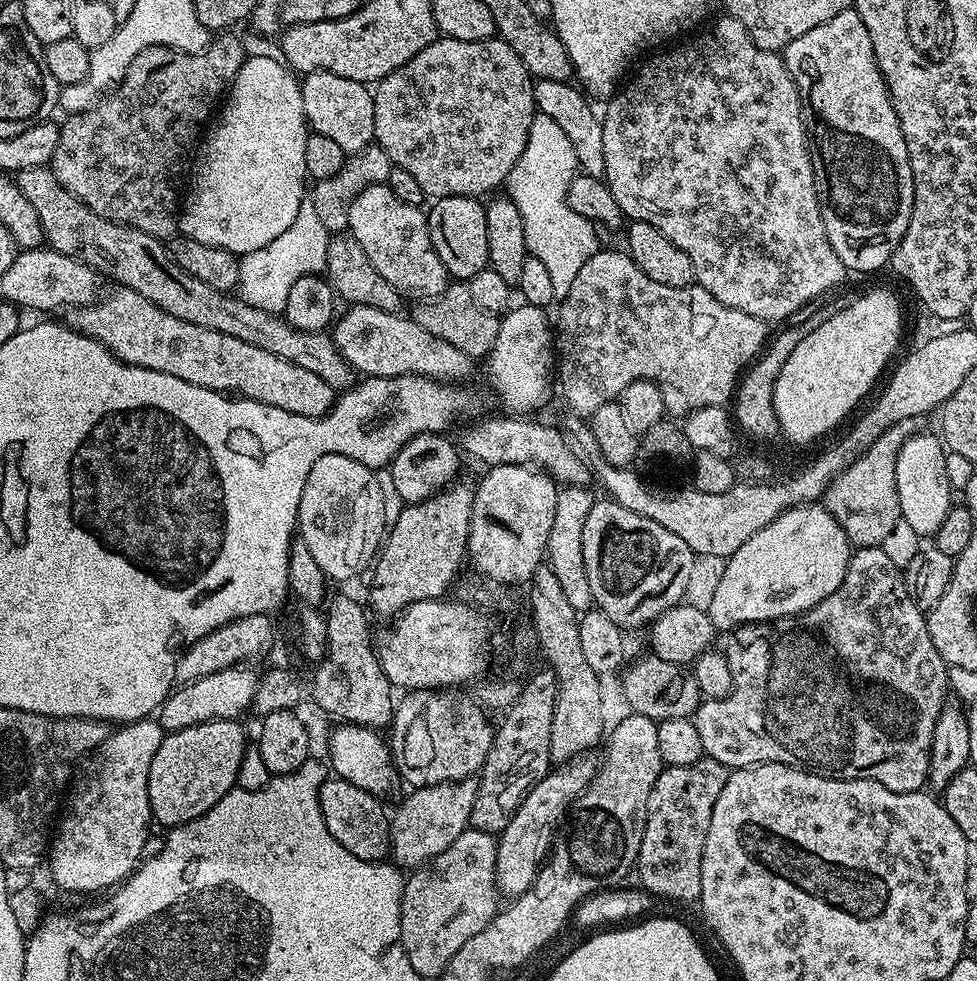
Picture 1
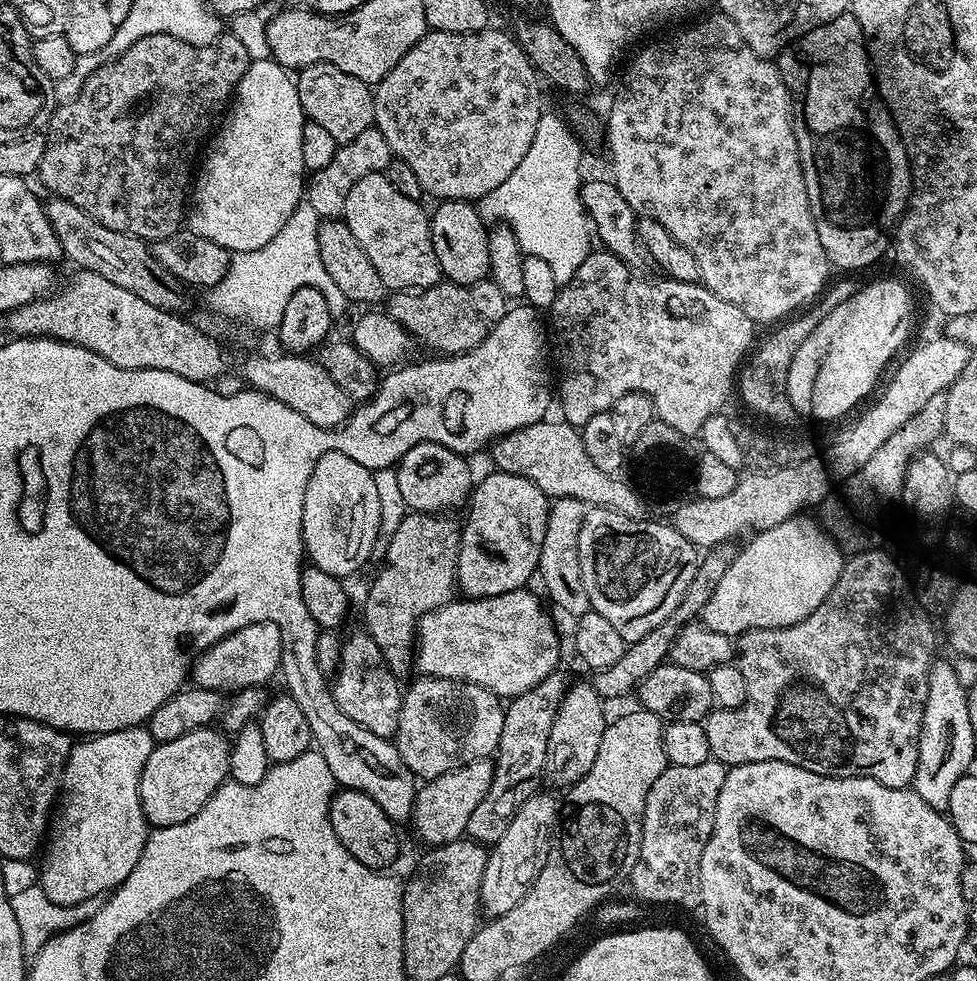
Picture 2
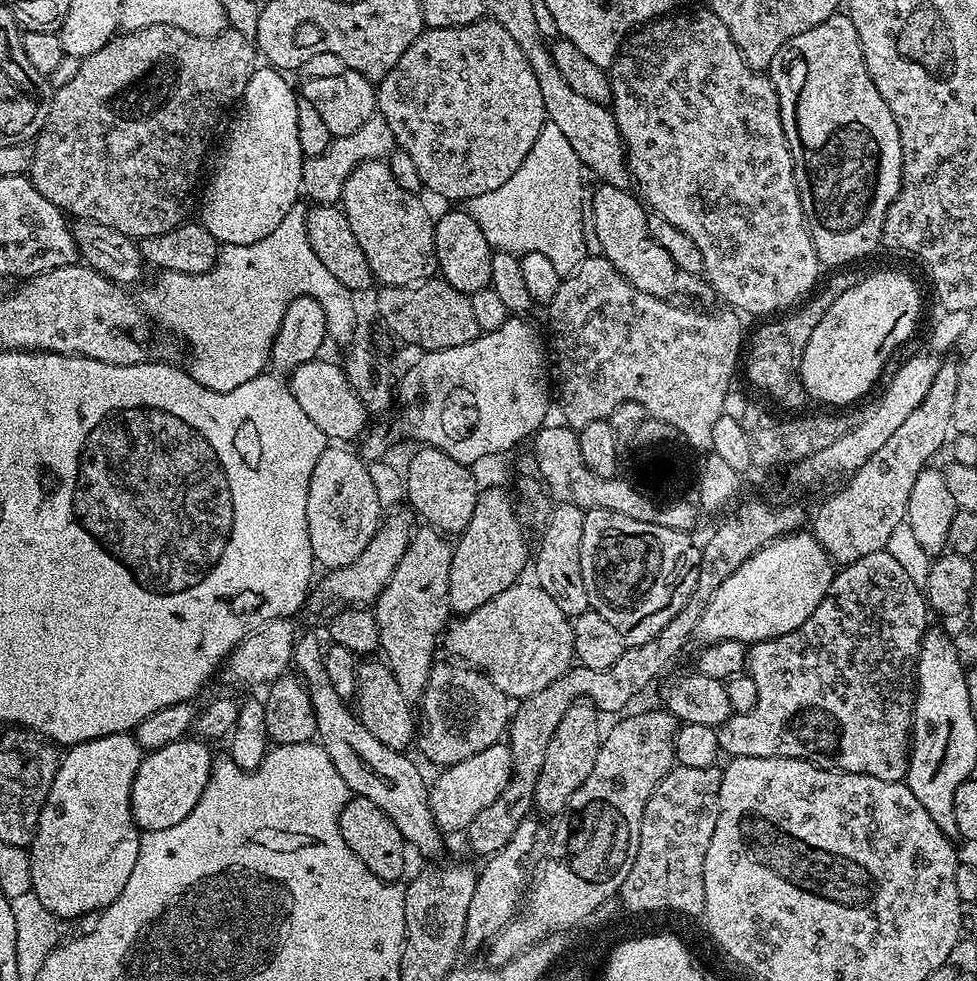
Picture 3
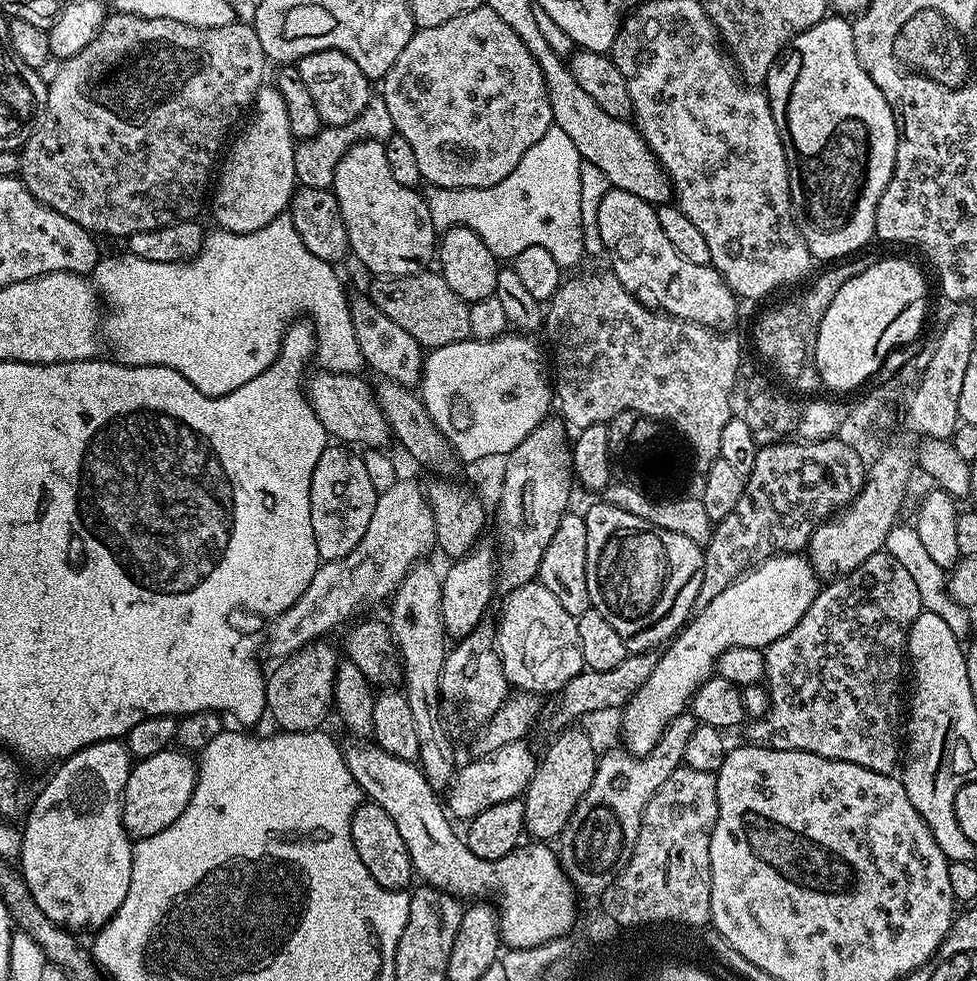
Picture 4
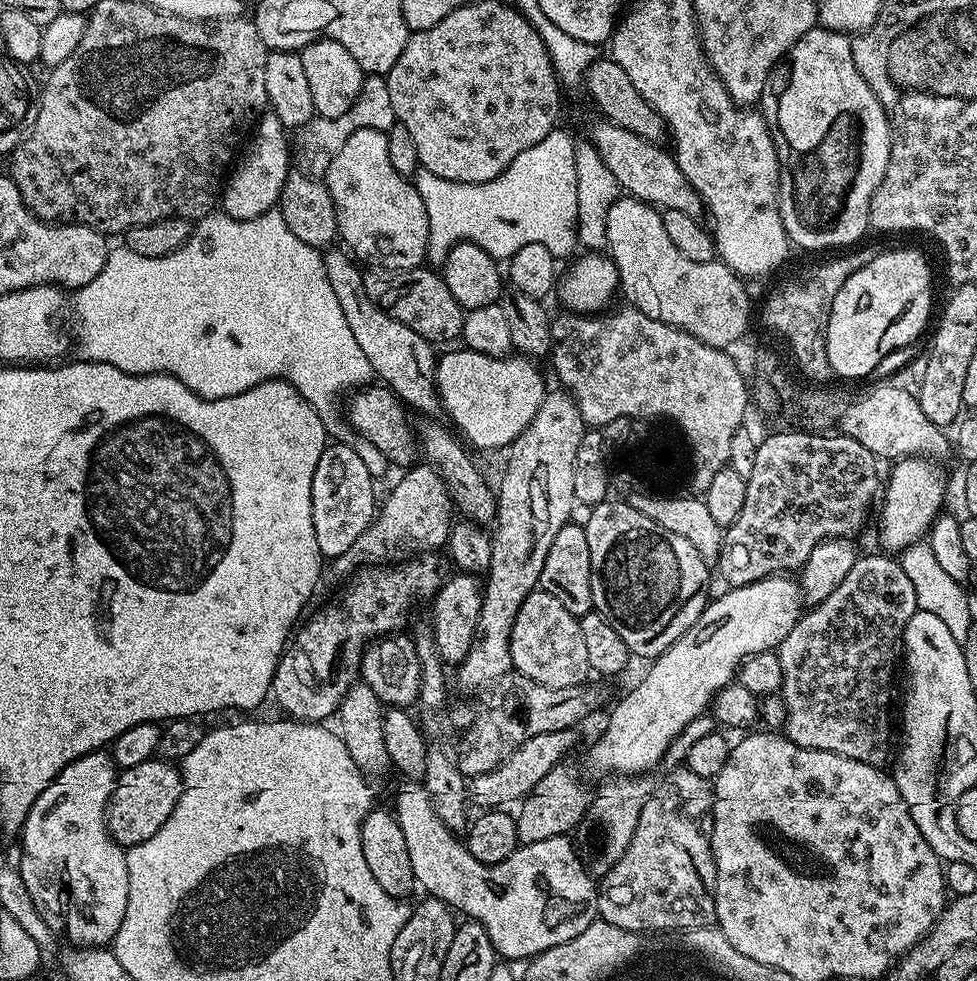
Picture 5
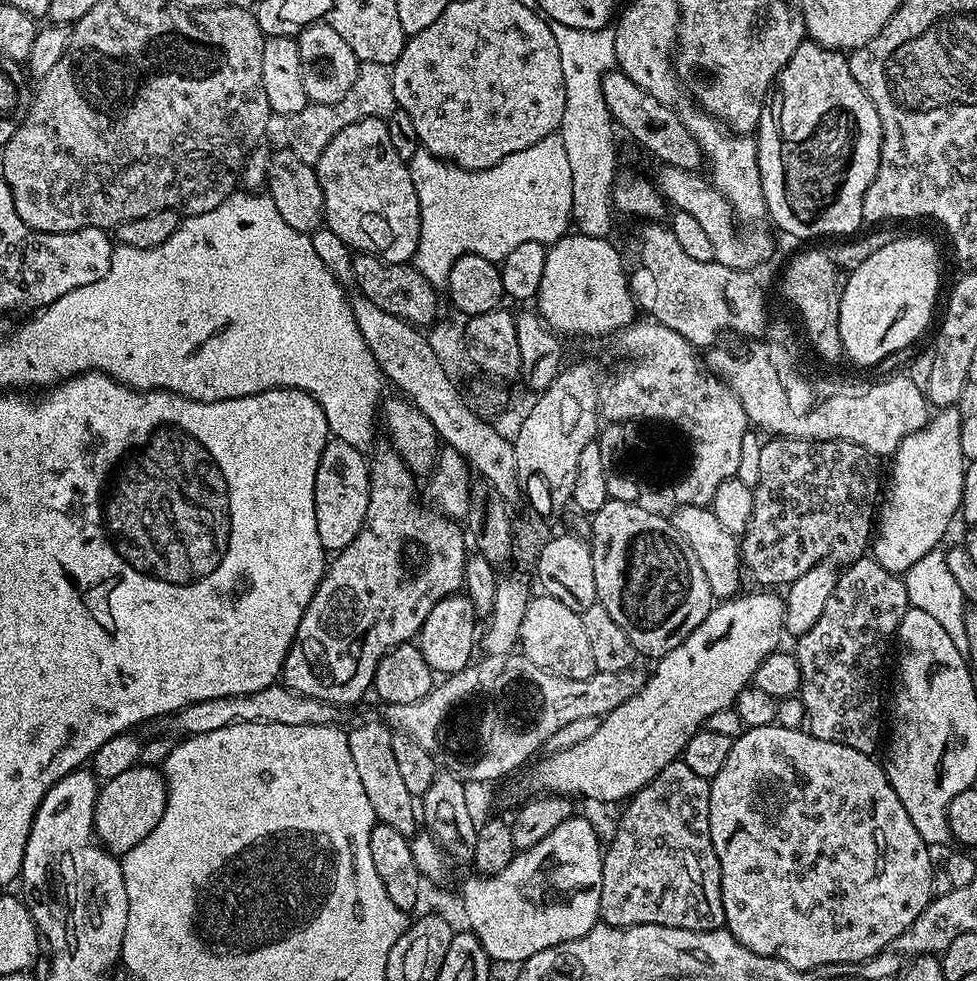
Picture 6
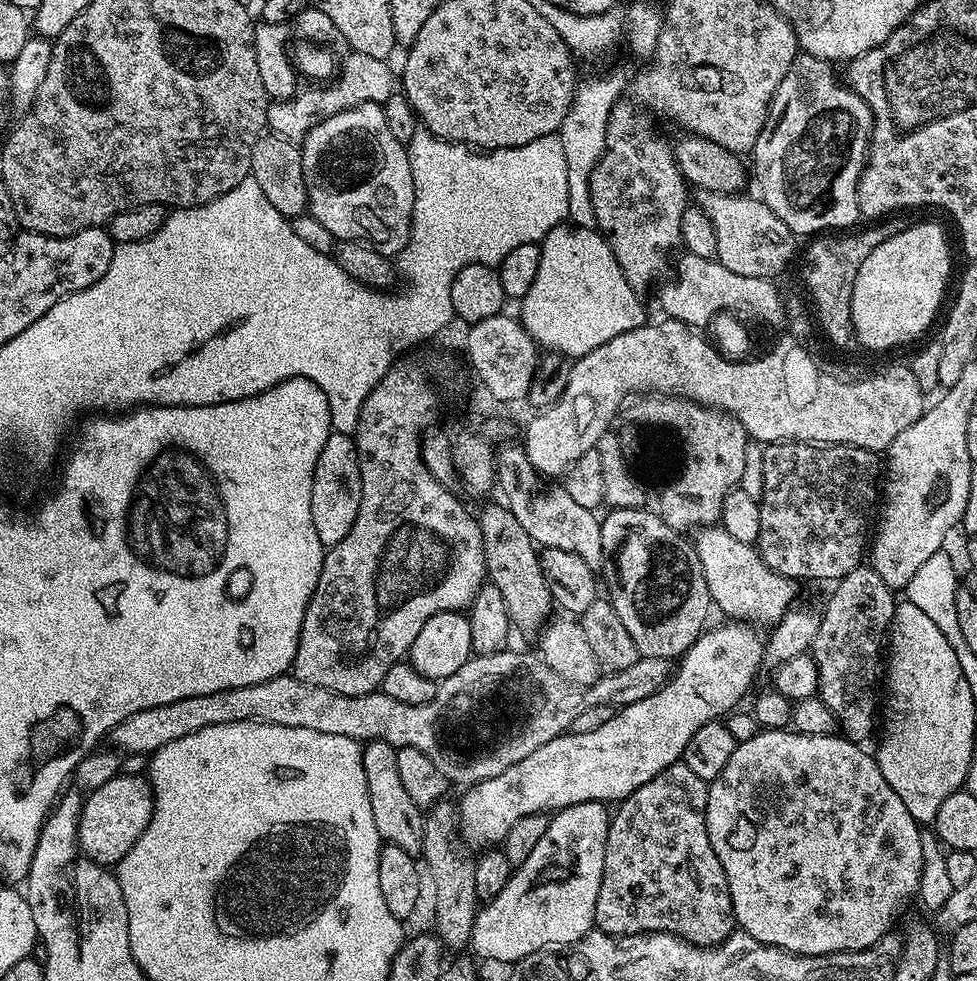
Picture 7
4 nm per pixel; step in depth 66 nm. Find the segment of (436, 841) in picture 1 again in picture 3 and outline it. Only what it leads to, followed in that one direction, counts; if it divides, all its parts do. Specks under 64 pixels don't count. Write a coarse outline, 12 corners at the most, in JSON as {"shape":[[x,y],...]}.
{"shape":[[507,743],[449,764],[428,789],[441,833],[463,833],[512,777]]}

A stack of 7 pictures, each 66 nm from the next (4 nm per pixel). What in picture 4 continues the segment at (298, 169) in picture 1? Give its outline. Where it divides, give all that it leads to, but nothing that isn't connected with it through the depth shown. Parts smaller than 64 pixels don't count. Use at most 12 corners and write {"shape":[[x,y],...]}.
{"shape":[[276,87],[258,90],[210,196],[225,232],[262,230],[298,187]]}

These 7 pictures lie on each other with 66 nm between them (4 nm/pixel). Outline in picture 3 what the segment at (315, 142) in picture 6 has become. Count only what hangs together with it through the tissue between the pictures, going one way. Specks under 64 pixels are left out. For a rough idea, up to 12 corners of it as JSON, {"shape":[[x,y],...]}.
{"shape":[[380,115],[337,136],[302,166],[313,205],[336,204],[346,178],[396,148]]}

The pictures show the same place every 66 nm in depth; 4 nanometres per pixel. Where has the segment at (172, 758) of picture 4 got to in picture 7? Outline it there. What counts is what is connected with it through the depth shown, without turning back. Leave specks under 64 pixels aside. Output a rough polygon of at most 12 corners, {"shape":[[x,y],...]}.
{"shape":[[144,776],[110,778],[83,797],[76,843],[115,866],[153,810]]}

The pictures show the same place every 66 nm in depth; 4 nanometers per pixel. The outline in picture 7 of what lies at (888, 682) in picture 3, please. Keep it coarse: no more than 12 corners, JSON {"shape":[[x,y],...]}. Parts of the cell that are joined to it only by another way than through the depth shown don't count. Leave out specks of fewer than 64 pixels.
{"shape":[[870,566],[835,585],[814,659],[820,701],[864,742],[896,613]]}

